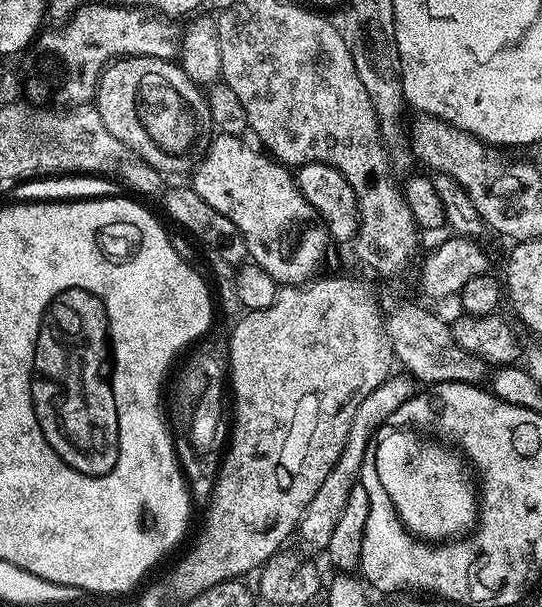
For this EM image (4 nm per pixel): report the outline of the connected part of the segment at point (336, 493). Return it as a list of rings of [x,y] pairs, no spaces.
[[[393,373],[384,383],[377,385],[377,389],[373,389],[373,393],[365,397],[365,401],[361,401],[356,415],[353,416],[353,425],[349,425],[349,437],[345,441],[345,449],[341,449],[341,457],[337,457],[337,465],[333,465],[329,477],[325,477],[321,489],[317,489],[313,501],[309,501],[307,511],[299,522],[298,534],[303,534],[303,539],[309,546],[327,548],[329,537],[333,537],[333,529],[349,501],[349,493],[353,493],[353,489],[360,482],[359,474],[363,464],[368,462],[369,452],[376,438],[375,430],[379,426],[382,428],[387,419],[393,417],[393,413],[397,413],[397,409],[401,409],[401,405],[405,405],[405,401],[409,401],[409,397],[416,394],[415,379],[406,373]]]

